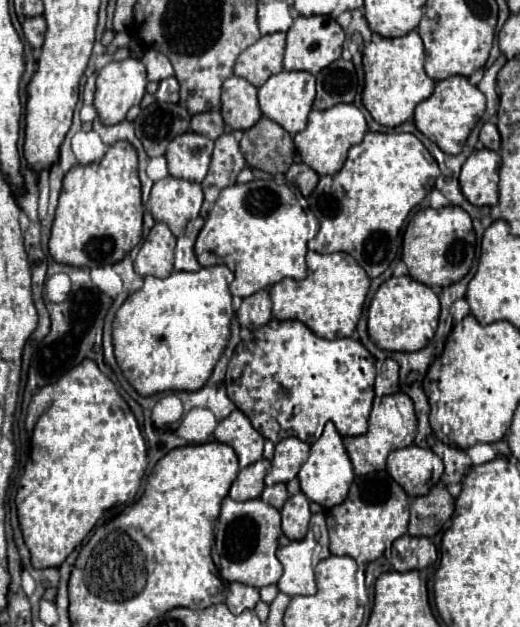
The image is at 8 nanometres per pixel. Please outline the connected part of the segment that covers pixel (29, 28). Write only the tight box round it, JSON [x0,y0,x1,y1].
[23,17,47,49]

